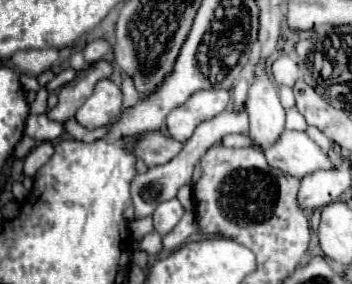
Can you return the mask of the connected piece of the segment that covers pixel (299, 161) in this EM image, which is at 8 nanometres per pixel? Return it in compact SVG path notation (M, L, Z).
M285 130L281 138L267 150L263 150L269 164L283 170L289 176L303 178L315 170L331 170L331 158L305 134Z

